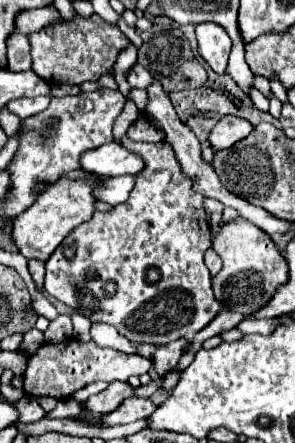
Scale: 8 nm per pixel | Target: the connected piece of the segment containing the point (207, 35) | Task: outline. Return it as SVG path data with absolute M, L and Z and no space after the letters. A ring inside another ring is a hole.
M202 22L196 26L196 38L198 38L198 52L210 64L210 68L218 74L226 72L228 54L232 46L226 30L222 26L216 26L214 22Z

